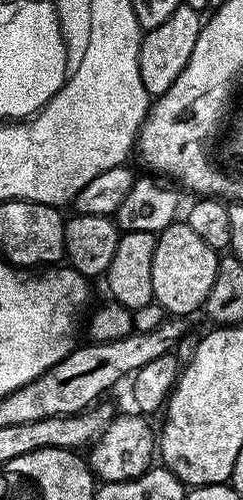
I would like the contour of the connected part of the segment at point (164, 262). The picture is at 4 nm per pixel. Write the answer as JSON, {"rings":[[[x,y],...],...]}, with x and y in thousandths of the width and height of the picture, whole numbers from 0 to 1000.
{"rings":[[[716,444],[667,464],[650,466],[630,508],[630,588],[634,606],[671,614],[675,626],[720,636],[782,634],[782,624],[802,624],[852,606],[860,580],[877,580],[877,556],[893,556],[893,532],[901,530],[905,506],[881,496],[844,492],[827,474],[798,460],[778,460],[765,444]]]}

